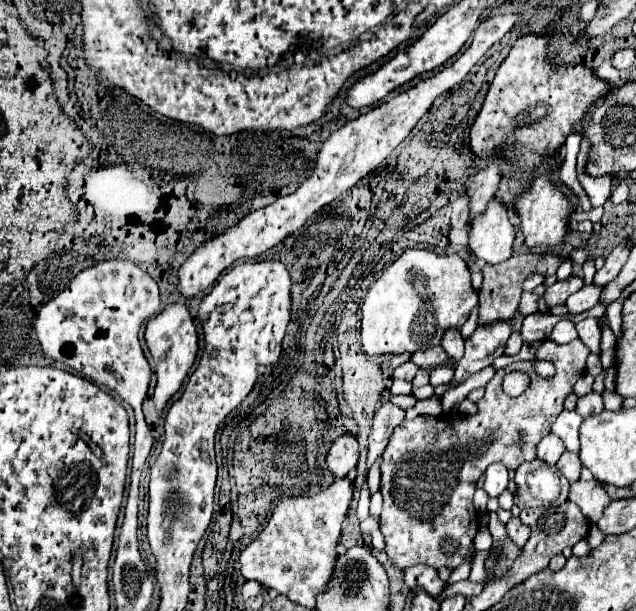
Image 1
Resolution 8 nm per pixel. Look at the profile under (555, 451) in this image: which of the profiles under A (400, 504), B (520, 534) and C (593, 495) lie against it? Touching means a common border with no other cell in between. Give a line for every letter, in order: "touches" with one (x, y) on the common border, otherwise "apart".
A: touches (539, 442)
B: apart
C: apart

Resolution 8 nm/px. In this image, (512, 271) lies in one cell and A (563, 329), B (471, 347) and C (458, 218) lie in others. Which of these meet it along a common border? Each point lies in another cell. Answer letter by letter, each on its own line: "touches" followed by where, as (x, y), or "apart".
A: apart
B: touches (494, 322)
C: apart

